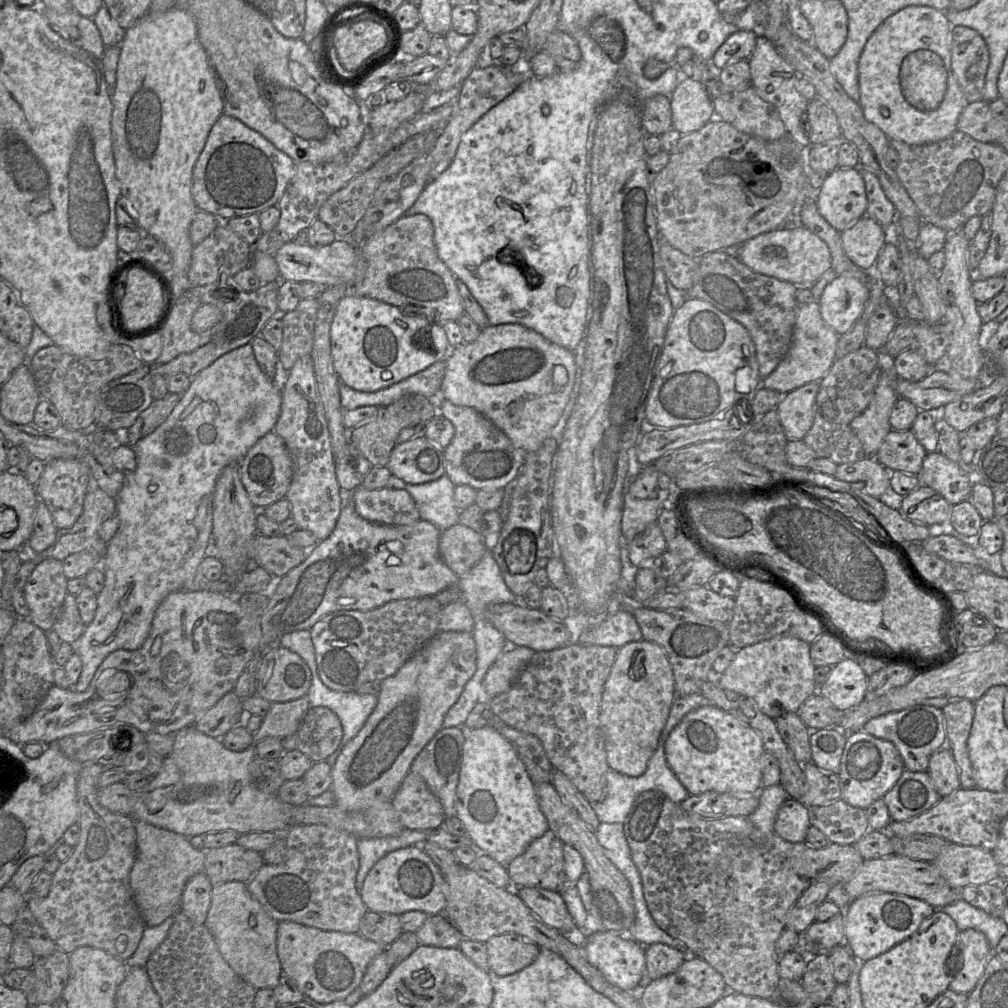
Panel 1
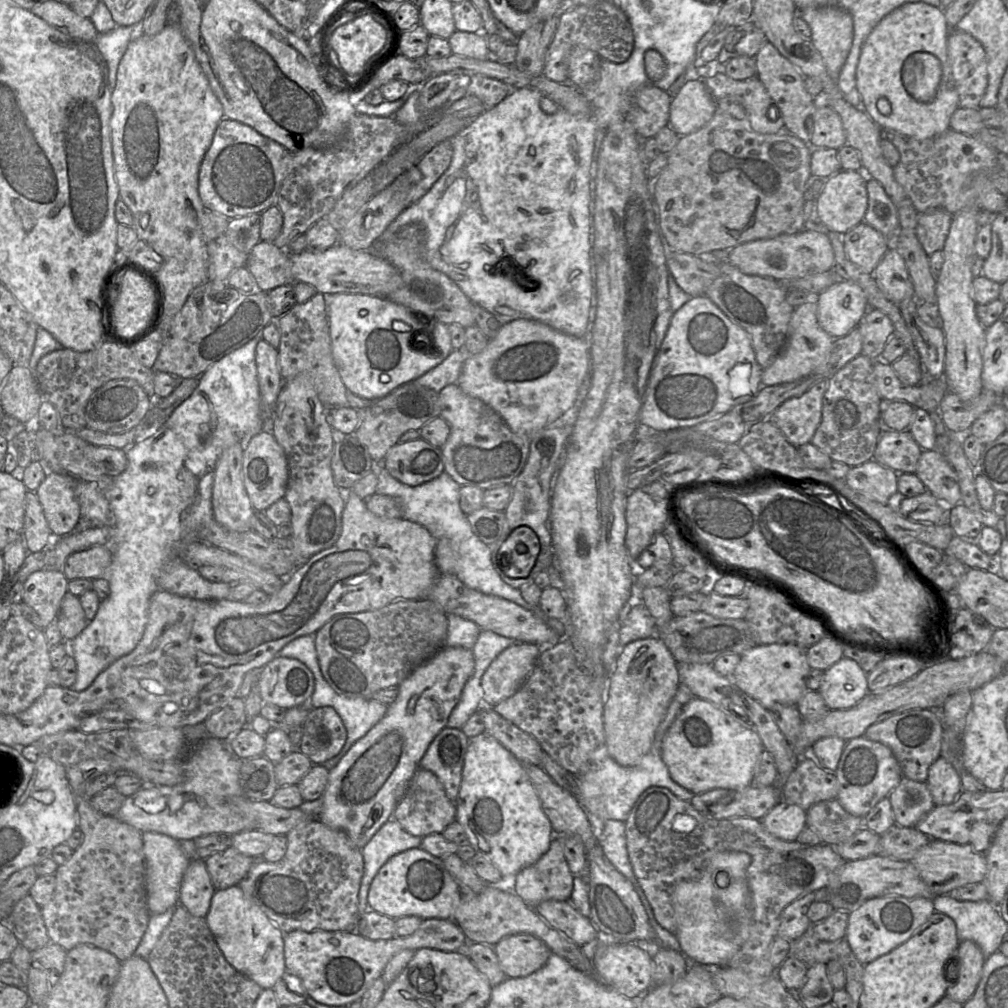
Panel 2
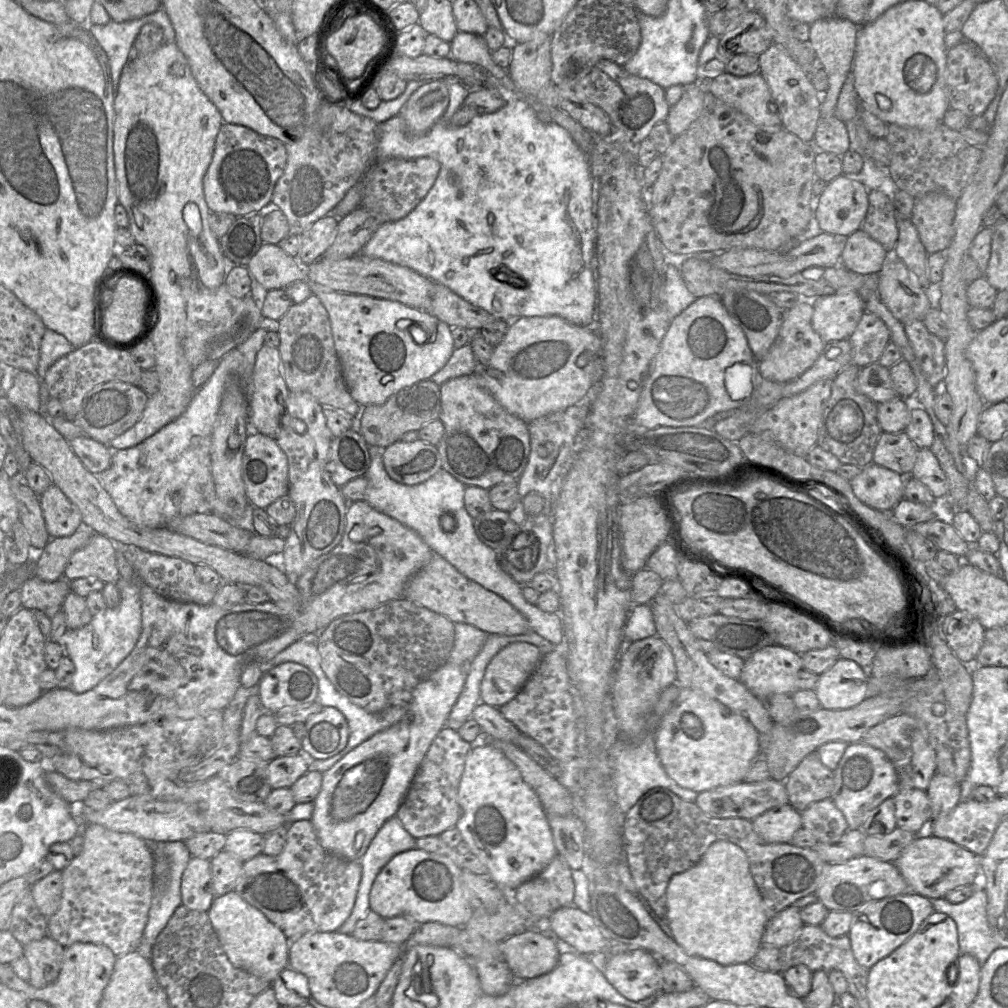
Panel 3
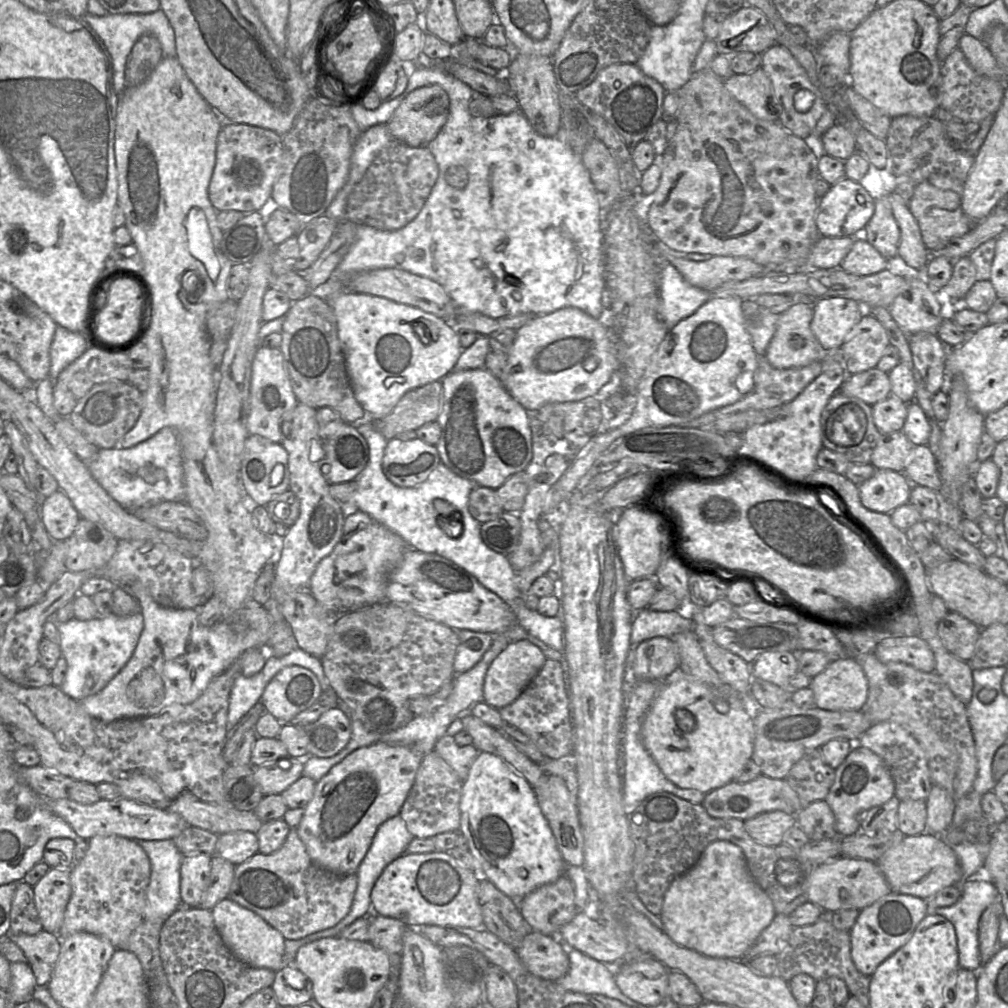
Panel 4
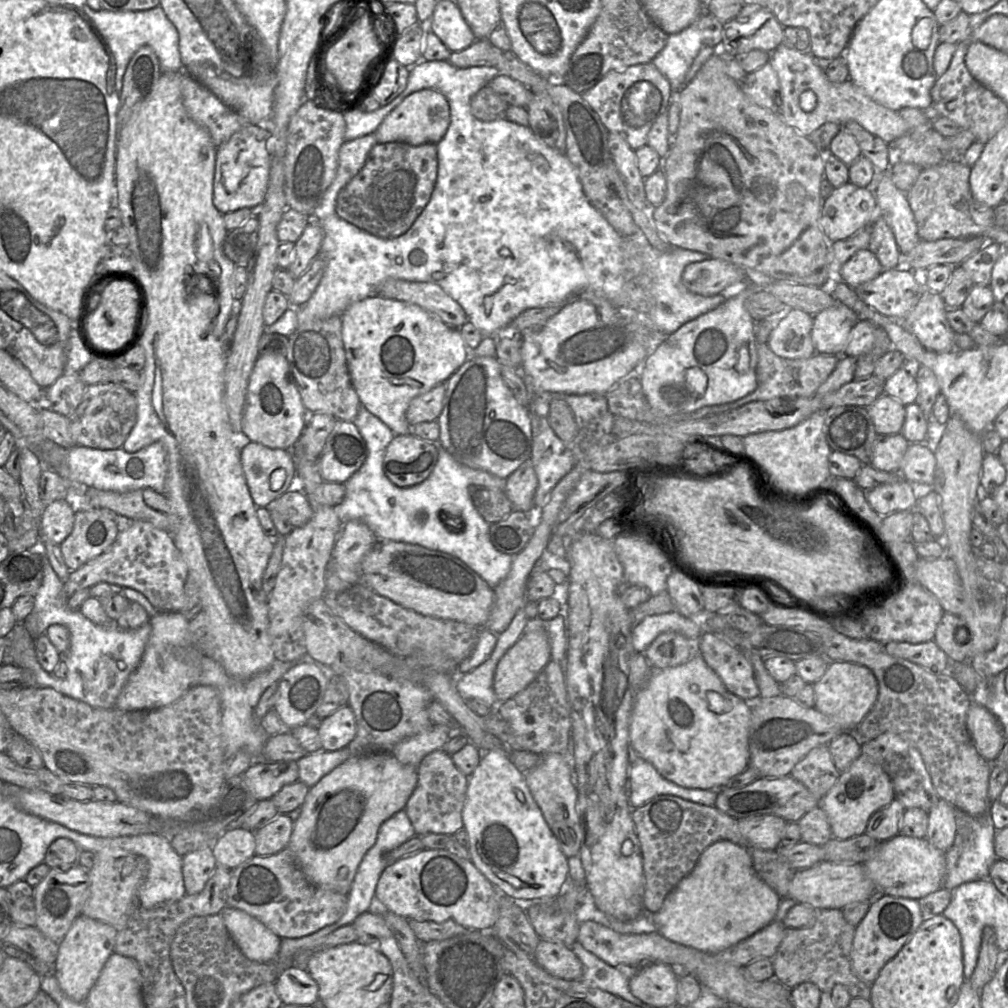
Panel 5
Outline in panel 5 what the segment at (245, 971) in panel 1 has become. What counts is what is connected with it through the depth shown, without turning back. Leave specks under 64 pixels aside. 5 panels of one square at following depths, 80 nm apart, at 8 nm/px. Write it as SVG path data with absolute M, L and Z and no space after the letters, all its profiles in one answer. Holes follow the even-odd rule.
M225 907L219 914L231 938L249 960L259 963L276 960L281 938L263 923L236 908Z

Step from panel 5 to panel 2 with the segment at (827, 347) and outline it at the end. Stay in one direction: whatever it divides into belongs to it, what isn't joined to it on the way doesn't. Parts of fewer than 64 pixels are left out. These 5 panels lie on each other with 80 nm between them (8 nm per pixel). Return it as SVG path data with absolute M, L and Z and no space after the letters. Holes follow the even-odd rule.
M841 279L822 291L817 300L818 323L834 339L857 327L868 310L863 290Z

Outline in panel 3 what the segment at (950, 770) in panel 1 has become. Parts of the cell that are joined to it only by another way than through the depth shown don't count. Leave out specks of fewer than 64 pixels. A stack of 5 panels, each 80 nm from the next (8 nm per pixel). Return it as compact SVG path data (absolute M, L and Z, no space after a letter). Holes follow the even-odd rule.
M936 772L926 793L931 806L931 819L934 819L947 814L960 802L961 787L951 777Z

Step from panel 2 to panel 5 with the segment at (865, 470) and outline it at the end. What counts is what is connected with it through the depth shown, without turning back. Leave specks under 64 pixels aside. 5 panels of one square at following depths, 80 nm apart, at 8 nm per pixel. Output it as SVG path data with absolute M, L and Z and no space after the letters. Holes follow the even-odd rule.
M905 479L879 485L866 491L866 500L882 517L892 513L914 510L918 500L918 489Z

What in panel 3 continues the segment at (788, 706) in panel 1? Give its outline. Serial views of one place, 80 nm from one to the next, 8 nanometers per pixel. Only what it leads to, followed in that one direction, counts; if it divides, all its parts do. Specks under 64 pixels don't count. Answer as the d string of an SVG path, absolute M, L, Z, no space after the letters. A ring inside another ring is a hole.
M780 645L764 647L744 660L739 681L758 699L783 693L792 695L796 688L796 677L803 669L801 655Z

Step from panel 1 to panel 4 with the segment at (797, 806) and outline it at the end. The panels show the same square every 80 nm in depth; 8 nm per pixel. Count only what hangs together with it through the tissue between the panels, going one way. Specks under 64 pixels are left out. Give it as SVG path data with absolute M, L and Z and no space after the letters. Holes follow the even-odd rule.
M771 811L759 814L744 822L744 827L750 837L764 846L778 846L783 844L783 835L796 825L797 816L783 811Z

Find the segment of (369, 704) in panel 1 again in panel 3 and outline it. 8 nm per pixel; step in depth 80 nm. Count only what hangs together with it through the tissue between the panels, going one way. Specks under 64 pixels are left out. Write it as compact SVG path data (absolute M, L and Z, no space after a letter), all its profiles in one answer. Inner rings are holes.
M342 694L329 695L329 698L318 700L323 707L332 706L338 709L346 718L349 735L345 748L338 754L323 760L309 759L309 770L324 773L343 758L356 746L380 732L387 729L407 716L407 709L400 706L388 706L380 713L368 713L361 707L352 703Z

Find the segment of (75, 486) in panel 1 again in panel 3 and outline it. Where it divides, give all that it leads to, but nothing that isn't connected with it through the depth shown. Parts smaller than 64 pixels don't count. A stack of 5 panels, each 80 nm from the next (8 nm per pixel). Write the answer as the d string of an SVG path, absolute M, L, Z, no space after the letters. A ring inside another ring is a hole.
M54 483L40 495L40 504L51 538L71 536L83 527L80 511Z

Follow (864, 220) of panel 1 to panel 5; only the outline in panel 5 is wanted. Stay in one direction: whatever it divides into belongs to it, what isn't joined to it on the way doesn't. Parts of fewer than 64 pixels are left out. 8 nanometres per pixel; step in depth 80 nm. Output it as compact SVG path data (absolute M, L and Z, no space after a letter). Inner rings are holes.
M867 248L858 250L841 266L835 267L835 276L854 289L872 280L882 271L878 258Z

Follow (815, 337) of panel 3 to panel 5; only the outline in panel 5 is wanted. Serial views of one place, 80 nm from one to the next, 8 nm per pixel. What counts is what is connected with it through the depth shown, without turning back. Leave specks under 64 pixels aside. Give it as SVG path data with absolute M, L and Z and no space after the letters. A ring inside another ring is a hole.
M787 308L776 320L767 345L782 358L810 358L816 353L811 337L812 325L812 315L799 309Z

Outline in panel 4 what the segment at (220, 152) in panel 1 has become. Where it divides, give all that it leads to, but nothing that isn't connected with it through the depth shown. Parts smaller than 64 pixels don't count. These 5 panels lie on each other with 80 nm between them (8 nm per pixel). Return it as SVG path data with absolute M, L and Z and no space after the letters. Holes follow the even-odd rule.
M224 122L217 138L208 197L216 211L257 212L270 200L282 166L283 141L276 132L248 124Z

